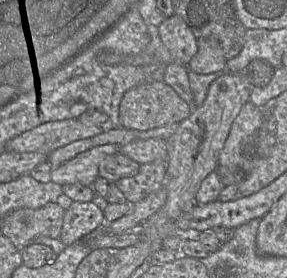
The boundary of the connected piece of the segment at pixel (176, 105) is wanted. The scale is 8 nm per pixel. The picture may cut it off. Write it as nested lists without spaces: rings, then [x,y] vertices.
[[[164,81],[149,82],[128,90],[119,106],[120,127],[146,131],[149,129],[181,123],[191,114],[189,105]]]

